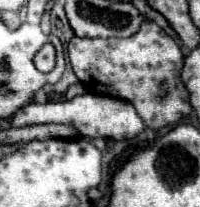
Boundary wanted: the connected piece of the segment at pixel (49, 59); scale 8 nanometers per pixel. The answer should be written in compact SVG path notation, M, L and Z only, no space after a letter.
M45 45L45 47L37 53L35 65L37 65L39 71L45 71L45 73L53 69L53 65L55 65L55 49L53 49L53 45Z

